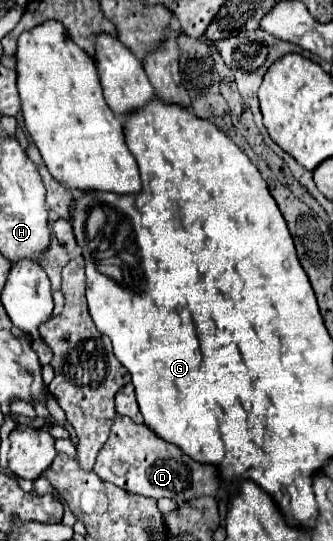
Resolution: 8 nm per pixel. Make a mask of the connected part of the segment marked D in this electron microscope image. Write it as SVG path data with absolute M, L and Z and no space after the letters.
M115 416L109 440L105 442L105 448L99 450L93 470L105 482L111 482L131 494L141 494L155 500L191 500L195 496L215 496L221 486L215 468L211 468L209 464L193 462L177 446L161 440L145 424L135 424L127 416Z

